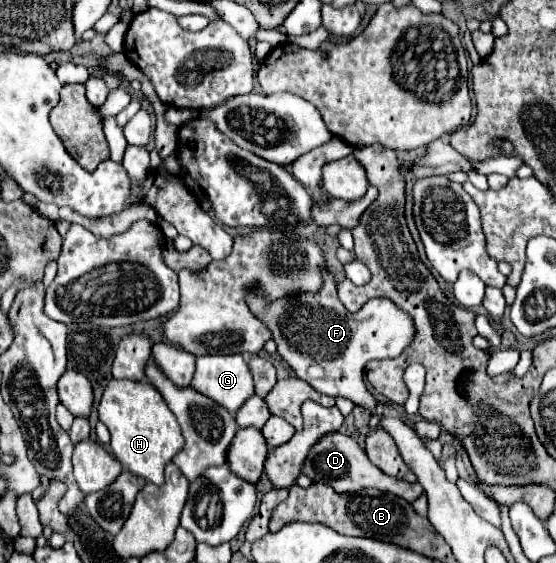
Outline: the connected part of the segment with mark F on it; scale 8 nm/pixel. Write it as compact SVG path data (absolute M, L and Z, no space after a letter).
M325 272L325 286L319 294L299 294L267 302L261 290L247 296L249 308L269 324L277 352L293 368L293 372L327 396L349 398L353 404L375 414L375 398L363 384L365 362L377 356L399 356L411 342L415 330L411 318L401 312L391 300L373 298L363 310L351 314L337 298L337 286L331 272Z

